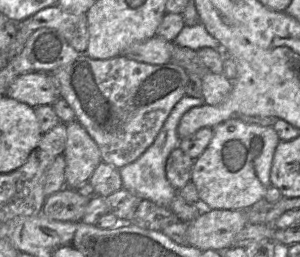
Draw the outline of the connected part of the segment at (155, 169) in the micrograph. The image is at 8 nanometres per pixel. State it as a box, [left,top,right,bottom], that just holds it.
[119,96,204,208]

